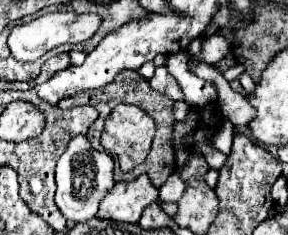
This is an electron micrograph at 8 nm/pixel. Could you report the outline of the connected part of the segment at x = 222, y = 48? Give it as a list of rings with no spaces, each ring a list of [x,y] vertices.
[[[209,36],[209,40],[203,40],[203,54],[201,56],[193,56],[195,60],[203,60],[207,64],[215,64],[221,58],[225,58],[225,54],[229,52],[229,44],[223,36]]]

